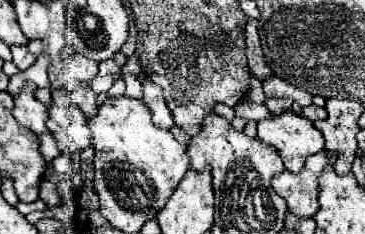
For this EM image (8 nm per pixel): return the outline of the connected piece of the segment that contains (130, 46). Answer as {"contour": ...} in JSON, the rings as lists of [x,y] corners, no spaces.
{"contour":[[[133,20],[129,21],[129,36],[126,43],[121,48],[121,52],[129,58],[135,53],[137,41],[137,31]]]}

